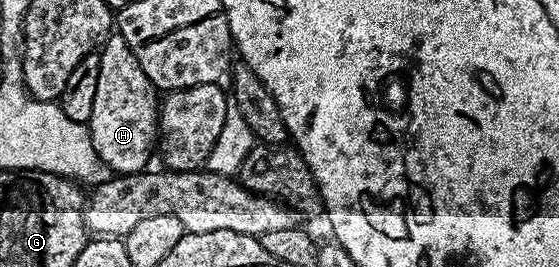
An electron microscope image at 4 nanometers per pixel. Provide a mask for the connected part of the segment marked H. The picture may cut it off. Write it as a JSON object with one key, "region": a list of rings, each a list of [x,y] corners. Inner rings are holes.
{"region":[[[114,32],[102,43],[98,54],[100,80],[96,80],[96,101],[88,123],[90,139],[103,167],[110,166],[115,175],[140,174],[147,169],[146,161],[156,150],[160,94],[144,76],[144,68],[132,56],[132,48]]]}

